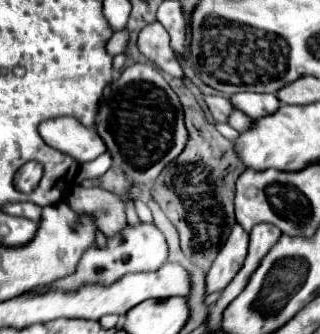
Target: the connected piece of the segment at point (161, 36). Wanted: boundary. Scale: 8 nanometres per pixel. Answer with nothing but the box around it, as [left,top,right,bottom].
[139,22,183,78]

